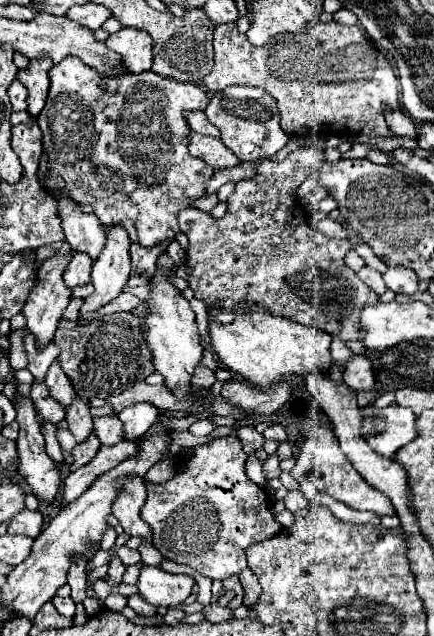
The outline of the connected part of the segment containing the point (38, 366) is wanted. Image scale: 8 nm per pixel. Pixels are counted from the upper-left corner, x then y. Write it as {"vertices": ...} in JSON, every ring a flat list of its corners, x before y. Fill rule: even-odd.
{"vertices":[[23,327,23,347,25,347,25,353,29,357,29,363,27,363,27,369,33,373,35,381,43,381,45,379,45,371,49,369,49,363,53,363,59,355,59,347,51,341,49,345,45,347,37,347,35,339,33,339,33,333,27,331,27,327]]}

